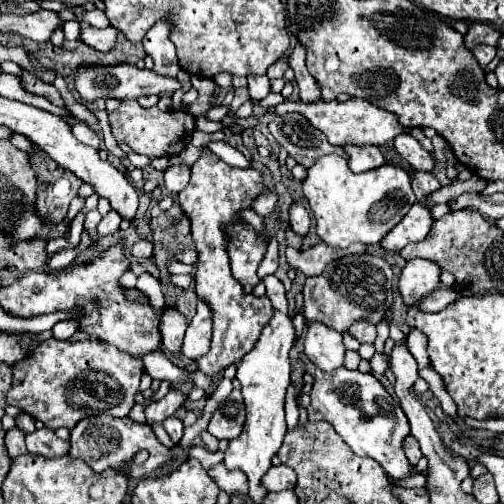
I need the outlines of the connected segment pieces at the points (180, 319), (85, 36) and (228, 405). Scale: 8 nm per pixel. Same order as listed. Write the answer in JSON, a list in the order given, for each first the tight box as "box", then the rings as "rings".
[{"box":[161,308,187,354],"rings":[[[167,308],[161,316],[161,336],[163,336],[163,346],[171,354],[179,354],[181,350],[181,340],[185,336],[187,320],[183,314],[179,314],[175,308]]]},{"box":[79,28,117,52],"rings":[[[87,28],[87,30],[81,30],[79,38],[87,44],[87,46],[93,46],[95,50],[101,50],[101,52],[107,52],[115,46],[115,38],[117,38],[117,30],[115,28],[105,28],[105,30],[99,30],[99,28]]]},{"box":[207,388,245,440],"rings":[[[235,388],[231,396],[213,414],[207,432],[211,432],[217,440],[233,440],[241,434],[243,424],[245,424],[245,406],[241,400],[241,390]]]}]

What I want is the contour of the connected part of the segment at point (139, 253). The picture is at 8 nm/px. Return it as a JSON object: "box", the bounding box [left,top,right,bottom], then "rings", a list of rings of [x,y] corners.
{"box":[131,240,155,258],"rings":[[[141,240],[133,246],[131,254],[133,254],[133,258],[151,258],[155,254],[155,246],[149,240]]]}

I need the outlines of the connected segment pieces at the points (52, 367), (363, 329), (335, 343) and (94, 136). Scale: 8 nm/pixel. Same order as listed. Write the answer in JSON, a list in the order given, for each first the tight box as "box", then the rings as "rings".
[{"box":[7,338,143,430],"rings":[[[49,338],[33,354],[21,360],[21,364],[13,366],[13,384],[7,392],[7,404],[21,408],[51,430],[71,430],[79,420],[89,418],[91,414],[123,418],[135,406],[143,370],[143,360],[109,344],[99,344],[99,340],[59,342]]]},{"box":[349,320,375,344],"rings":[[[365,320],[353,324],[353,326],[349,328],[349,332],[351,332],[359,342],[369,342],[369,344],[375,342],[375,326],[373,326],[373,324],[367,324]]]},{"box":[303,322,345,372],"rings":[[[311,322],[305,332],[303,340],[305,354],[311,362],[315,362],[321,370],[331,372],[339,366],[343,366],[343,354],[345,346],[341,342],[341,334],[333,332],[321,322]]]},{"box":[75,122,101,150],"rings":[[[75,122],[75,138],[81,142],[81,144],[89,144],[93,148],[99,150],[101,146],[101,138],[95,130],[91,130],[85,122]]]}]

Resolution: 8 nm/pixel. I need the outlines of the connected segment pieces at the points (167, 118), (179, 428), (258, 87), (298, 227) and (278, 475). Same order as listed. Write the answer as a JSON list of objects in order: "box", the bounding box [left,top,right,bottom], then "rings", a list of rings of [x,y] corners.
[{"box":[109,100,195,158],"rings":[[[123,100],[121,106],[109,116],[113,136],[117,142],[125,142],[133,148],[137,154],[145,154],[149,158],[159,158],[159,156],[177,156],[179,152],[185,150],[189,144],[193,132],[195,132],[195,116],[183,110],[159,110],[157,106],[153,108],[143,108],[137,100]]]},{"box":[163,416,183,442],"rings":[[[171,416],[171,418],[167,418],[165,422],[163,422],[163,428],[167,430],[167,434],[171,436],[171,440],[173,442],[179,442],[181,440],[181,436],[183,436],[183,422],[179,420],[179,418],[175,418],[175,416]]]},{"box":[247,76,271,102],"rings":[[[247,76],[247,80],[249,80],[251,100],[259,102],[259,100],[263,100],[265,96],[271,94],[271,82],[269,82],[267,76],[257,76],[257,78],[255,78],[255,76]]]},{"box":[289,204,311,236],"rings":[[[293,204],[291,210],[289,210],[289,224],[291,224],[291,230],[299,236],[305,236],[311,228],[311,220],[309,220],[309,214],[307,210],[301,206],[301,204]]]},{"box":[263,464,297,492],"rings":[[[279,464],[279,466],[273,466],[265,476],[263,476],[263,486],[271,492],[281,492],[281,490],[291,490],[295,488],[295,482],[297,482],[297,476],[295,476],[295,470],[285,466],[285,464]]]}]

